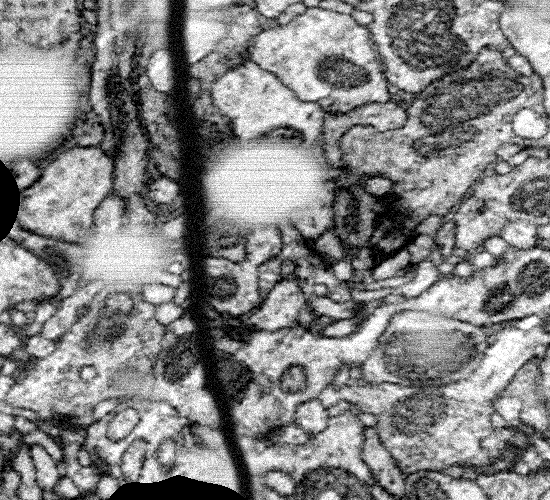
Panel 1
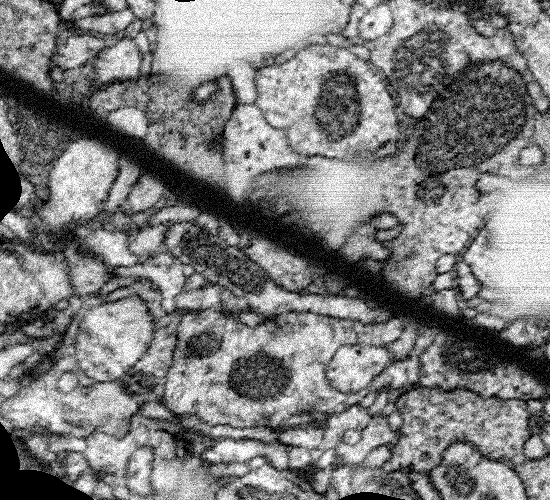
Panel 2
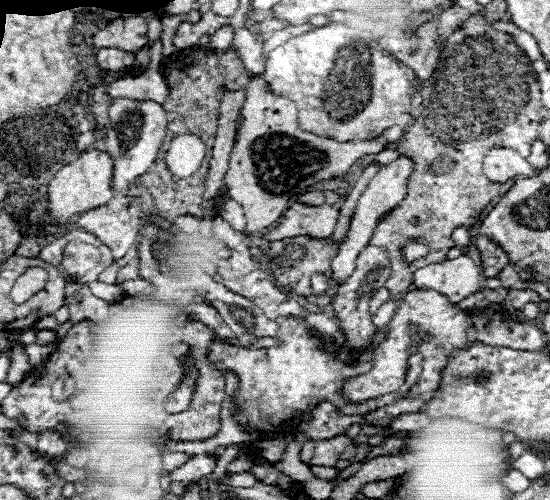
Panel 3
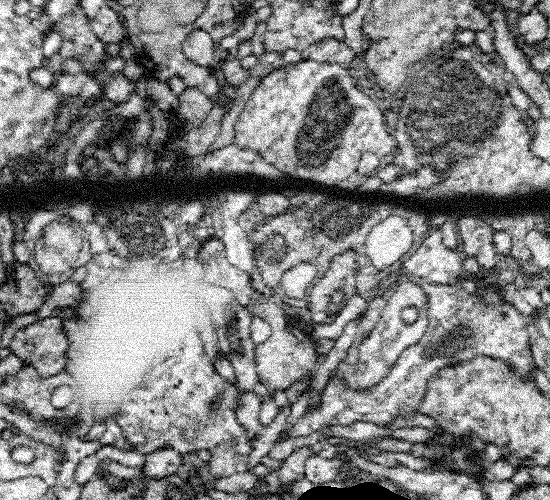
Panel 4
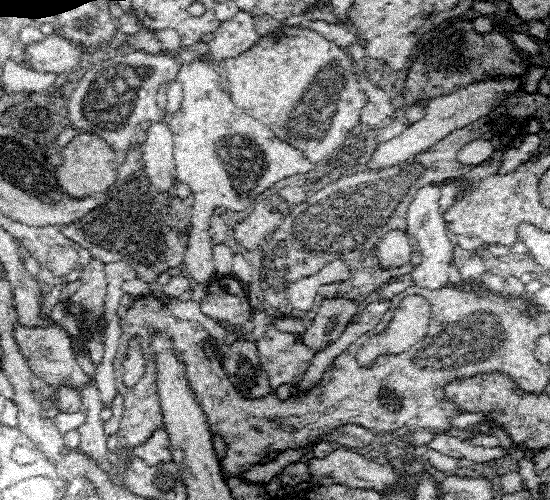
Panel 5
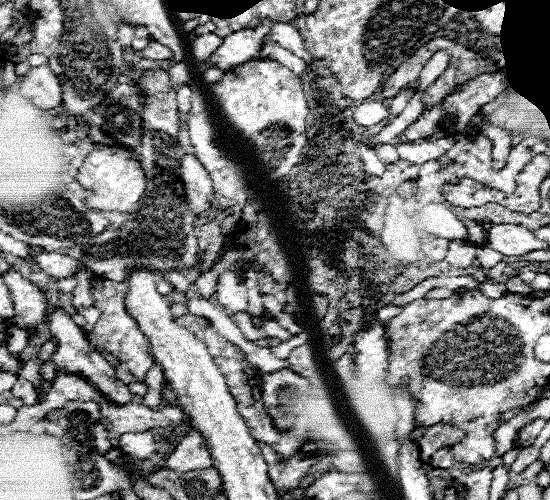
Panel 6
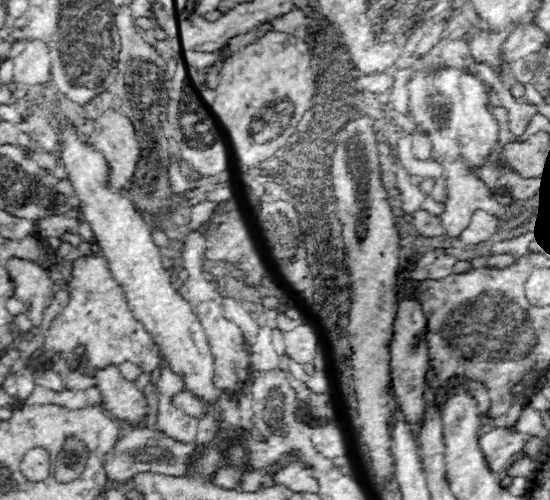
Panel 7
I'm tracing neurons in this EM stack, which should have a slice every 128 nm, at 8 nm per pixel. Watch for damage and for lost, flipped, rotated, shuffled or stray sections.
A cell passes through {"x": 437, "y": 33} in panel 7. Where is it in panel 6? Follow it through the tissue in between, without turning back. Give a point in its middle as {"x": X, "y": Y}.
{"x": 398, "y": 103}

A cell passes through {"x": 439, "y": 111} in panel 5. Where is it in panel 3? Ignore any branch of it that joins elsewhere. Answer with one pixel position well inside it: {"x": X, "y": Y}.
{"x": 389, "y": 187}

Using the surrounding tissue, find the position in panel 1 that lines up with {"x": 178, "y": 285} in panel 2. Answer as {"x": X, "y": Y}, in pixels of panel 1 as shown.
{"x": 182, "y": 282}

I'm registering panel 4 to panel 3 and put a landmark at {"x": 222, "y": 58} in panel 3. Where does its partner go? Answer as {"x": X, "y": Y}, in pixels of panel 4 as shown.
{"x": 200, "y": 105}

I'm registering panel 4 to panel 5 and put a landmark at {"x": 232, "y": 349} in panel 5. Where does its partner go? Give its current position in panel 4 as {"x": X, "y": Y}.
{"x": 228, "y": 337}

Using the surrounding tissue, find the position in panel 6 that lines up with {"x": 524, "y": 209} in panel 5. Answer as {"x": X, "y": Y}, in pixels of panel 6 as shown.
{"x": 501, "y": 217}

